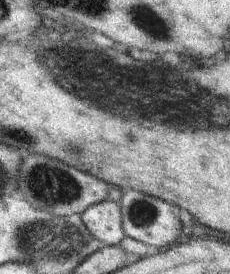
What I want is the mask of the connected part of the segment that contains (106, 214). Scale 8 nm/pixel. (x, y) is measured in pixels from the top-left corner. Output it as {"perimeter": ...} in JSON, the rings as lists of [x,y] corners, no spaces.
{"perimeter":[[[115,201],[93,204],[84,210],[81,219],[91,236],[98,239],[103,246],[120,246],[125,237],[121,208]]]}

